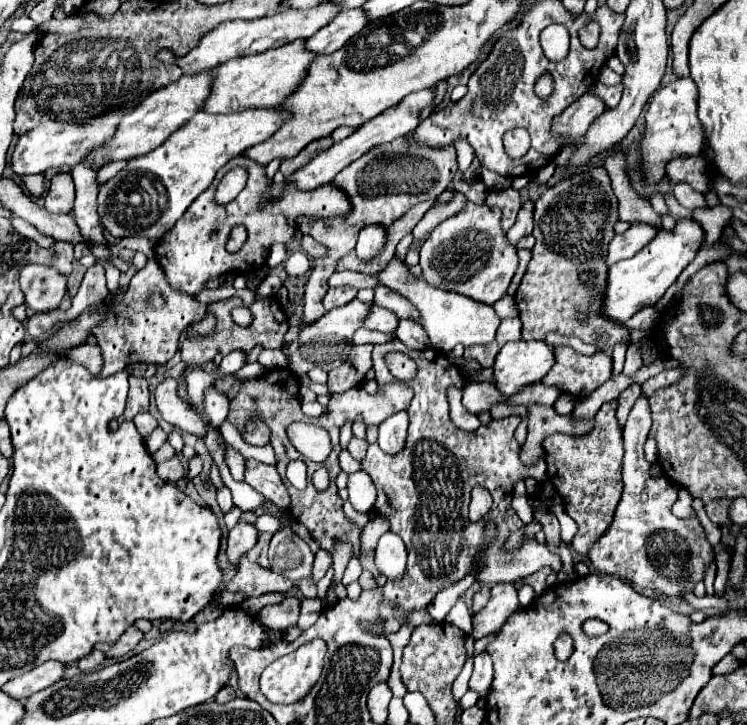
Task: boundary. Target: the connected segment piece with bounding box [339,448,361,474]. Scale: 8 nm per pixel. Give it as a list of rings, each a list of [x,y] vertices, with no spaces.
[[[341,450],[341,454],[339,454],[339,466],[347,472],[347,474],[351,474],[351,472],[355,472],[355,470],[359,470],[361,468],[361,464],[357,462],[357,460],[353,460],[351,458],[351,454],[349,454],[349,450]]]

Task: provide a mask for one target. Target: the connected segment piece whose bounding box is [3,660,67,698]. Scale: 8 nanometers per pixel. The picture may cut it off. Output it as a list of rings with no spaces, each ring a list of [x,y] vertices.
[[[49,660],[49,662],[33,668],[31,672],[25,672],[25,674],[9,680],[3,686],[3,692],[7,692],[13,698],[29,698],[31,694],[59,682],[63,678],[63,674],[65,674],[65,668],[67,666],[63,662]]]

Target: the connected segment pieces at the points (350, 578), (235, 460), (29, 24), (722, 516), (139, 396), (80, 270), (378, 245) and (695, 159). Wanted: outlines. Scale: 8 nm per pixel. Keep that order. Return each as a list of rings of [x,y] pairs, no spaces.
[[[352,558],[349,561],[349,564],[347,565],[347,568],[344,572],[343,578],[342,578],[342,584],[347,587],[352,582],[355,582],[358,580],[359,576],[362,572],[362,566],[360,565],[360,561],[358,558]]]
[[[227,444],[227,454],[225,454],[225,462],[229,464],[229,470],[231,470],[231,476],[237,480],[237,482],[243,482],[243,476],[245,476],[245,458]]]
[[[23,15],[13,22],[11,31],[28,34],[33,32],[36,28],[37,26],[34,21],[27,15]]]
[[[722,499],[705,505],[705,511],[714,524],[723,526],[731,523],[728,516],[731,501],[731,499]]]
[[[129,376],[127,410],[133,410],[133,418],[135,418],[137,414],[149,410],[149,392],[147,392],[147,382],[145,382],[143,378]]]
[[[75,260],[75,262],[73,262],[73,272],[71,272],[71,276],[69,276],[69,292],[71,292],[71,296],[77,294],[79,284],[81,284],[81,280],[83,280],[83,274],[85,274],[85,268]]]
[[[365,226],[359,232],[359,240],[355,246],[359,260],[371,260],[375,258],[387,244],[387,228],[385,226]]]
[[[689,156],[689,158],[675,158],[667,164],[667,174],[671,182],[687,182],[697,192],[705,194],[709,190],[709,164],[701,156]]]

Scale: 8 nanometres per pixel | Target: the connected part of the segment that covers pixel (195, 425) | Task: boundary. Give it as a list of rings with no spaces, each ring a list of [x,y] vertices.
[[[161,382],[155,390],[155,400],[163,420],[167,420],[169,424],[183,432],[195,434],[197,438],[205,436],[205,426],[201,418],[195,414],[193,406],[187,402],[181,402],[177,394],[177,382]]]

